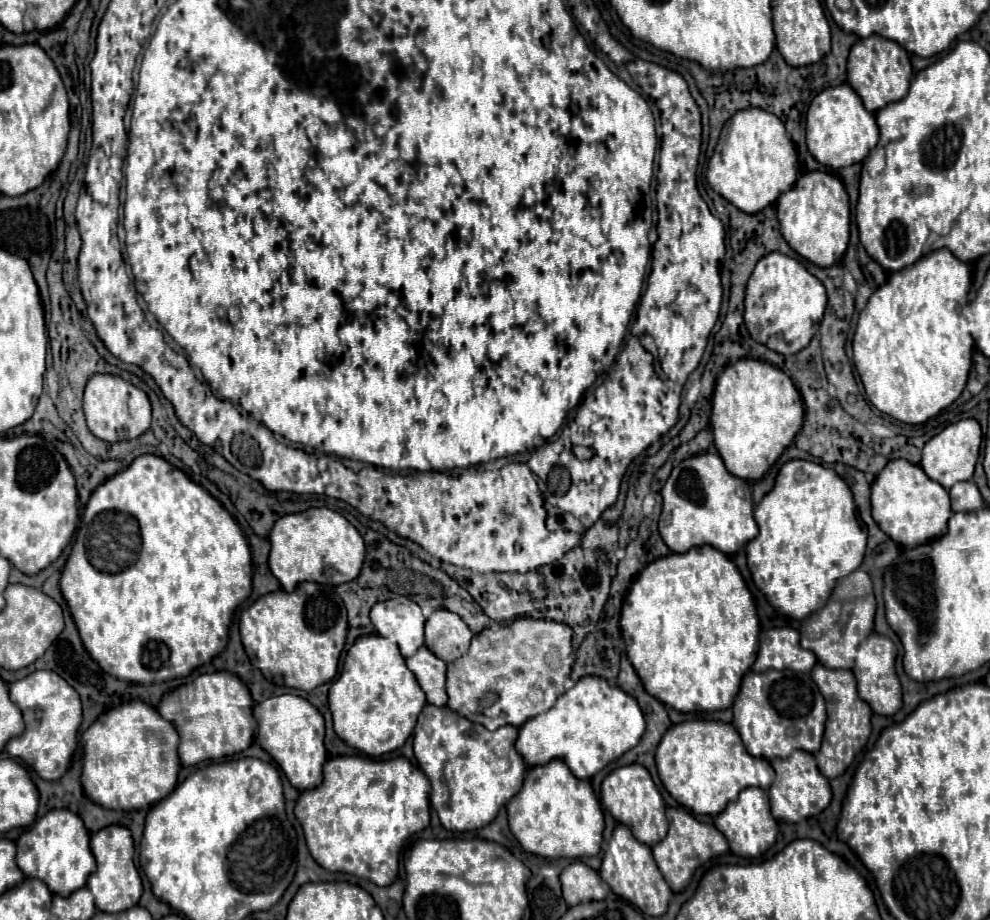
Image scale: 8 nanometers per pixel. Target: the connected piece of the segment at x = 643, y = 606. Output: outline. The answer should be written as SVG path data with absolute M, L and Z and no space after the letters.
M710 545L686 553L670 553L652 561L632 583L620 617L626 655L644 689L664 705L690 711L722 711L734 703L742 677L750 671L758 651L758 617L752 595L736 565Z

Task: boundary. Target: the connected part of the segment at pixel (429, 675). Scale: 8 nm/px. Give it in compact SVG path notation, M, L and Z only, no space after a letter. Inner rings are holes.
M420 647L412 657L406 659L408 669L414 673L418 685L426 693L430 705L444 707L448 703L446 695L446 663L432 655L426 647Z

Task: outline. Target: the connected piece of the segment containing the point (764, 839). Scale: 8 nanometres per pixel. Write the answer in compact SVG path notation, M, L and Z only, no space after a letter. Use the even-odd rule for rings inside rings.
M748 787L738 795L736 801L730 801L728 807L714 819L714 825L726 837L730 851L738 857L760 857L774 845L778 835L778 821L774 821L770 813L770 801L766 797L766 791L758 787Z

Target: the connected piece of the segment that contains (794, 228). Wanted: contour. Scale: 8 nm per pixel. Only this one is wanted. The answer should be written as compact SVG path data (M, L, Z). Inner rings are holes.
M812 171L798 177L794 189L782 193L776 201L780 233L788 245L818 267L830 267L842 261L850 241L850 201L842 181L824 171Z

